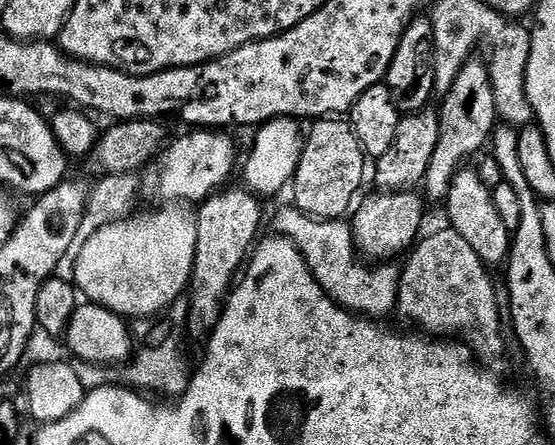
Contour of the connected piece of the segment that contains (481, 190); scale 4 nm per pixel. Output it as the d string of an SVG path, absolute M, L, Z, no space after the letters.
M463 168L451 180L451 188L447 192L443 203L445 214L449 217L448 225L463 240L467 240L468 246L479 256L479 260L485 263L486 267L494 268L506 261L511 253L511 232L507 224L503 224L503 219L499 217L499 212L495 212L495 200L493 191L478 176L476 169Z

